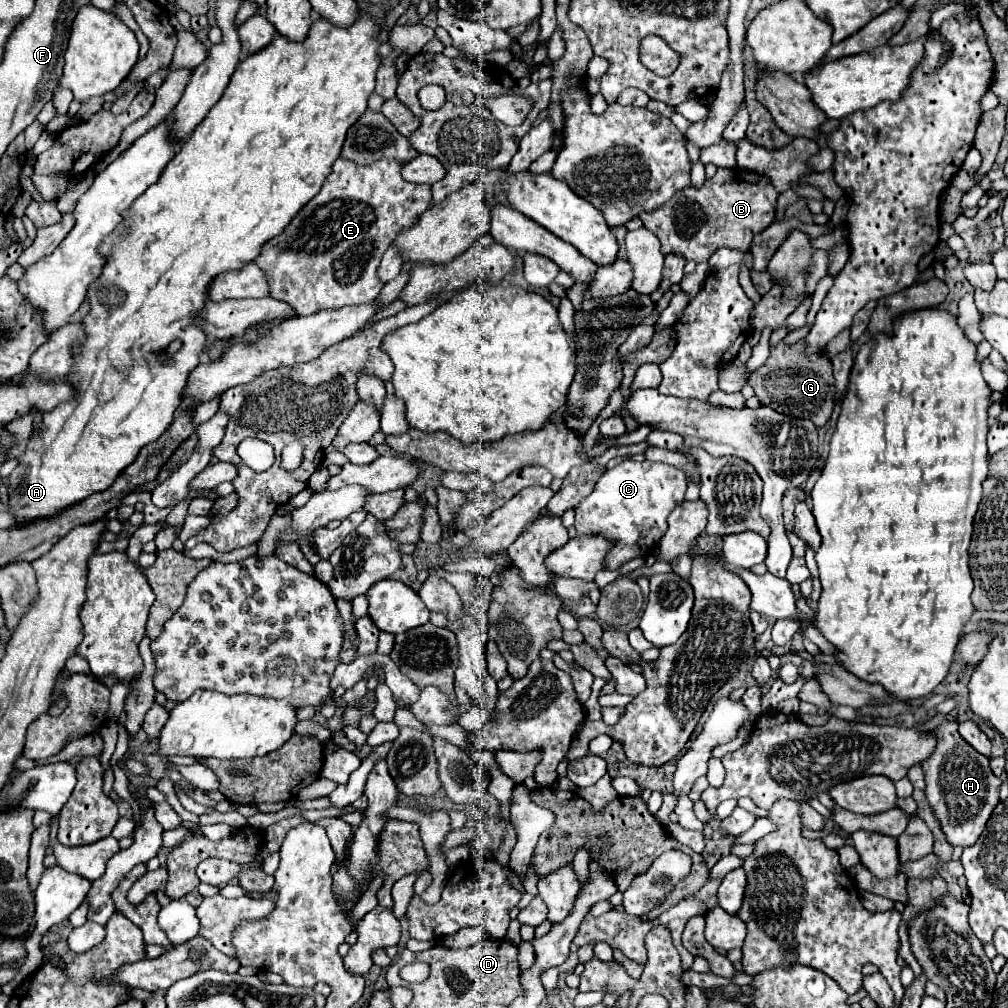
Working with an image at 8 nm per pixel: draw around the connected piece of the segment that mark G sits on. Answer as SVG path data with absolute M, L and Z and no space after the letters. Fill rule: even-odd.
M781 340L773 344L767 362L751 374L749 384L753 386L755 396L763 406L793 418L809 418L817 428L825 426L835 406L837 390L831 360L823 352L805 356L805 340L795 344L785 344Z

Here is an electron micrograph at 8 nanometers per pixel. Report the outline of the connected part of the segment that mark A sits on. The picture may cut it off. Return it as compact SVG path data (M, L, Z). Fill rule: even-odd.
M361 14L359 20L349 28L335 28L325 18L319 18L313 22L309 36L303 42L289 42L287 38L277 34L275 40L269 44L269 48L263 48L261 52L245 58L237 66L235 74L231 76L229 86L225 88L221 100L209 110L205 120L181 144L181 148L177 150L177 156L173 156L173 160L165 166L165 172L161 172L161 180L157 180L157 184L149 186L145 190L145 194L139 196L139 200L133 204L133 208L129 208L129 212L125 212L125 224L121 224L121 232L113 232L113 236L109 236L109 240L105 240L105 244L101 244L101 256L105 256L105 268L101 270L101 276L97 276L97 280L93 280L93 284L89 284L89 292L87 292L85 300L89 302L91 308L81 318L81 324L85 328L85 348L77 356L73 356L73 368L65 376L65 382L73 386L75 396L69 402L61 402L51 412L43 412L43 420L37 426L37 430L33 430L33 434L27 442L25 454L17 458L19 466L7 476L7 482L9 482L7 512L15 518L15 526L25 526L35 520L57 516L59 512L67 510L71 504L77 504L95 492L107 490L113 484L113 480L129 464L133 464L139 450L143 446L159 440L161 434L169 428L169 424L175 418L173 416L175 410L183 402L181 388L185 388L185 380L189 378L189 372L199 364L199 358L209 344L207 334L199 328L197 320L201 318L201 312L205 308L207 292L209 292L213 278L219 274L231 272L231 270L241 270L245 264L251 264L261 254L263 244L269 242L273 236L279 236L289 226L289 220L293 220L293 216L313 196L317 196L317 192L321 190L321 184L325 182L325 178L331 172L333 162L341 154L341 146L345 142L345 134L347 134L349 126L359 120L361 112L365 112L367 98L375 90L375 72L381 64L381 58L377 56L377 48L379 48L379 42L375 40L377 34L379 34L377 22L365 14ZM175 340L181 342L181 348L173 354L167 354L167 346Z

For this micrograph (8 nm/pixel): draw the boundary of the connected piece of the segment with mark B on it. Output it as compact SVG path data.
M719 168L713 178L707 178L701 188L685 188L653 212L645 212L641 222L661 240L661 252L679 252L687 260L707 262L719 248L735 248L747 252L753 236L775 220L777 190L769 176L747 172L741 168Z

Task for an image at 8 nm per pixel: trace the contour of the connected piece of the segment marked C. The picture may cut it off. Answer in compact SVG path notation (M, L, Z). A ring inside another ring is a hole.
M649 460L621 462L599 478L595 490L575 510L577 536L595 532L615 540L617 544L607 554L607 568L619 570L619 566L631 558L653 554L655 542L667 528L667 516L683 500L685 488L685 474L679 468Z

